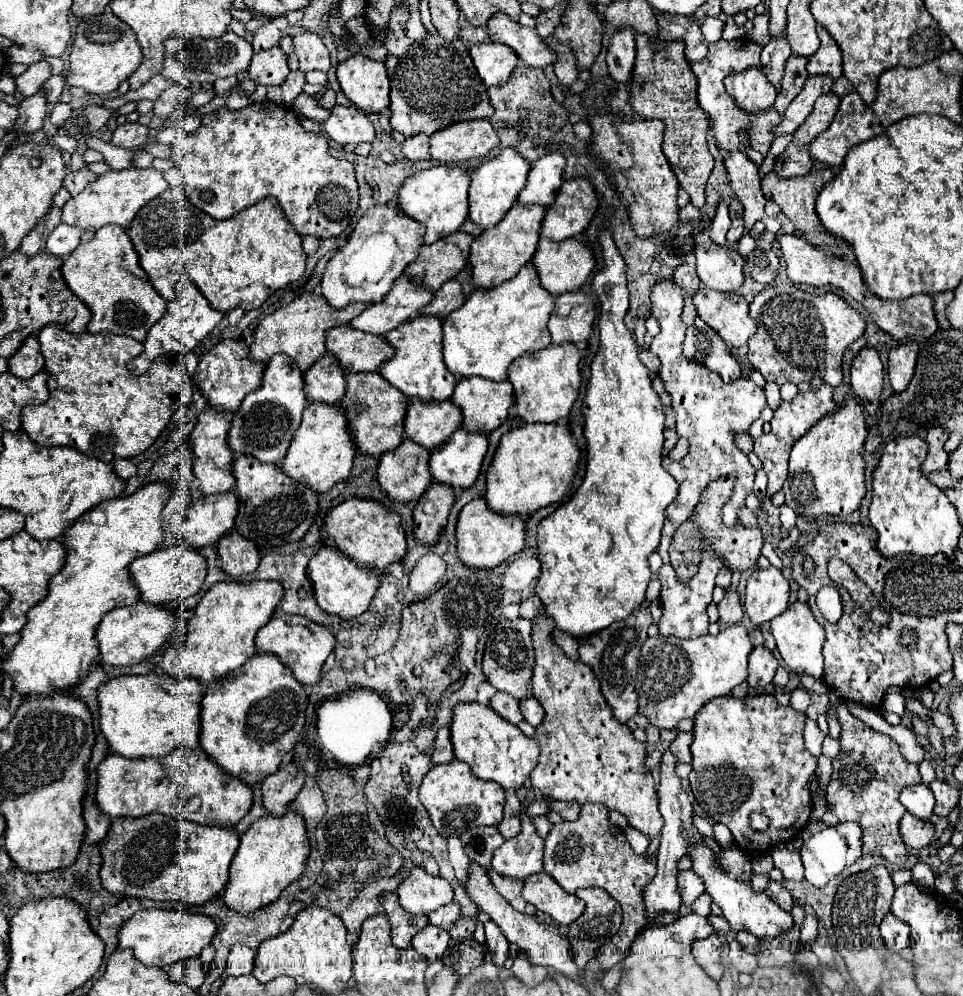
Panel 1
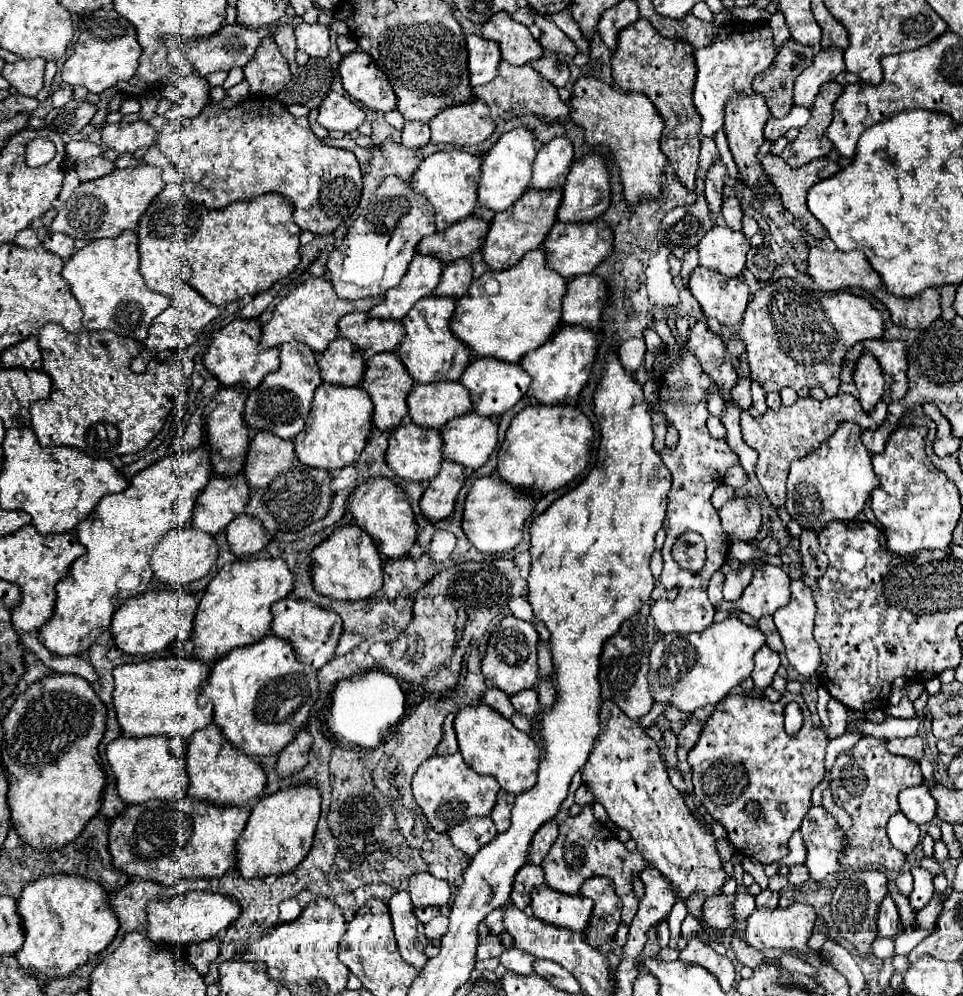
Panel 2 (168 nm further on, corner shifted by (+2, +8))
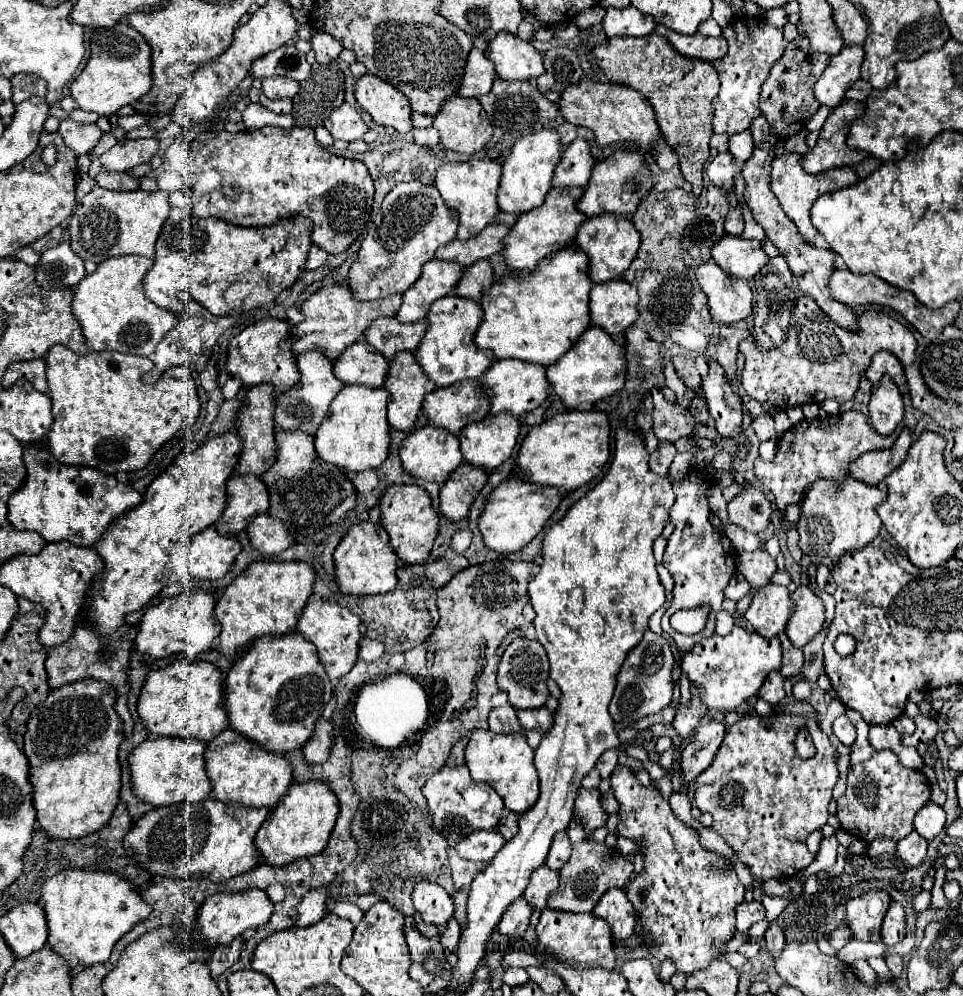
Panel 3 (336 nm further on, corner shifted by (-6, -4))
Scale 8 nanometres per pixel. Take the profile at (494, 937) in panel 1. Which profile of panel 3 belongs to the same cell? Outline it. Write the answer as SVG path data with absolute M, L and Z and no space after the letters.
M519 896L509 904L505 914L501 916L501 922L497 926L499 932L509 938L521 938L529 926L531 912L533 912L533 906L523 896Z

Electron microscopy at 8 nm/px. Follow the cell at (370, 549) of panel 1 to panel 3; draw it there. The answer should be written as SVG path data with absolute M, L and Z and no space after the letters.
M409 484L389 486L381 498L379 510L381 510L379 522L389 532L391 546L395 548L399 560L403 560L405 564L425 564L439 532L439 518L431 506L429 492Z

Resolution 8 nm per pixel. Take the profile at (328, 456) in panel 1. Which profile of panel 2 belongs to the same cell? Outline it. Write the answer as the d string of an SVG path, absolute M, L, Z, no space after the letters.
M321 384L315 390L313 408L307 416L305 428L293 438L297 458L303 464L309 464L311 468L319 468L325 472L333 472L337 468L355 464L373 428L371 416L373 416L373 404L365 390L355 388L355 386L353 388L333 388L333 386Z

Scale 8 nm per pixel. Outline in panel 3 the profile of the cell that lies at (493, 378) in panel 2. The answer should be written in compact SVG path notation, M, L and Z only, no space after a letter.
M495 360L493 366L481 376L481 382L487 388L487 396L491 400L491 414L497 412L511 412L513 416L523 418L537 406L541 406L547 398L549 390L549 380L545 376L545 366L537 366L533 362L523 362L523 360Z

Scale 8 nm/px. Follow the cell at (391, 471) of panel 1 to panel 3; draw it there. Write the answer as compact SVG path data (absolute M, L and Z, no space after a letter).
M427 424L427 426L417 428L415 432L411 432L401 442L399 456L401 456L403 468L411 476L427 480L427 482L437 482L437 484L443 484L449 478L449 474L453 472L453 468L457 468L463 462L463 454L461 454L461 448L459 448L457 434L453 434L445 428L437 428L433 424Z

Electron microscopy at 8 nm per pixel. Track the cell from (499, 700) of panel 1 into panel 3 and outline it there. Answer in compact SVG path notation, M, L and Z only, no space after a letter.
M511 704L493 708L489 712L489 730L497 732L497 734L513 734L513 732L521 732L519 720L517 720L517 712Z

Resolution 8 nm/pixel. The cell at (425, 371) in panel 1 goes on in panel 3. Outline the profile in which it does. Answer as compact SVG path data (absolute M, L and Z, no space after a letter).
M455 294L443 296L437 302L433 302L433 306L427 314L427 320L429 320L429 328L427 328L427 334L421 340L415 356L417 356L417 362L423 366L425 374L431 380L435 380L435 384L439 388L455 384L459 380L479 378L493 364L493 360L495 360L493 352L481 350L473 342L475 332L477 332L479 324L483 322L483 308L477 300L461 298Z

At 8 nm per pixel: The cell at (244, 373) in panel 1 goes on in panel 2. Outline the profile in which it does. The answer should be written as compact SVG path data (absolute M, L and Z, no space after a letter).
M235 320L213 334L203 364L223 388L239 384L245 390L253 390L269 372L279 368L279 348L261 348L259 336L261 326L257 320Z

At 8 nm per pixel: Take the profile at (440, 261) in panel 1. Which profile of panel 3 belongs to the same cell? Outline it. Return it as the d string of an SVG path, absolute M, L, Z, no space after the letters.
M489 224L487 228L481 230L481 234L469 238L467 242L453 240L447 246L437 250L437 258L449 260L449 262L459 262L461 266L471 266L477 260L491 258L493 254L503 250L503 238L507 236L511 228L507 224Z

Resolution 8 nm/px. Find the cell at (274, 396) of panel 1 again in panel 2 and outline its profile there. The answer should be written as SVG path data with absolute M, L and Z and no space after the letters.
M281 344L279 358L279 370L267 374L265 380L249 392L249 398L245 402L245 426L255 432L269 430L283 440L293 440L293 436L297 436L297 432L301 432L301 428L305 426L305 418L311 410L313 392L321 384L321 376L317 372L315 354L305 344Z

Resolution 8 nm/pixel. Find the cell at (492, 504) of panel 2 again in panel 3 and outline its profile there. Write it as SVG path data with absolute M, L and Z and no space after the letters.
M509 478L501 482L487 498L483 514L479 518L479 530L483 540L495 552L517 552L529 544L545 526L545 522L555 514L559 500L563 498L559 488L547 488L543 484L525 482L521 478Z

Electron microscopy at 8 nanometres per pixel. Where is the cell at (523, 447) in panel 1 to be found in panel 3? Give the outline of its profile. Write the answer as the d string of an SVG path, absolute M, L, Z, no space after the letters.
M567 410L529 430L519 448L517 468L529 482L541 482L545 486L557 486L563 492L571 492L591 482L605 466L609 458L609 434L611 424L605 412Z

